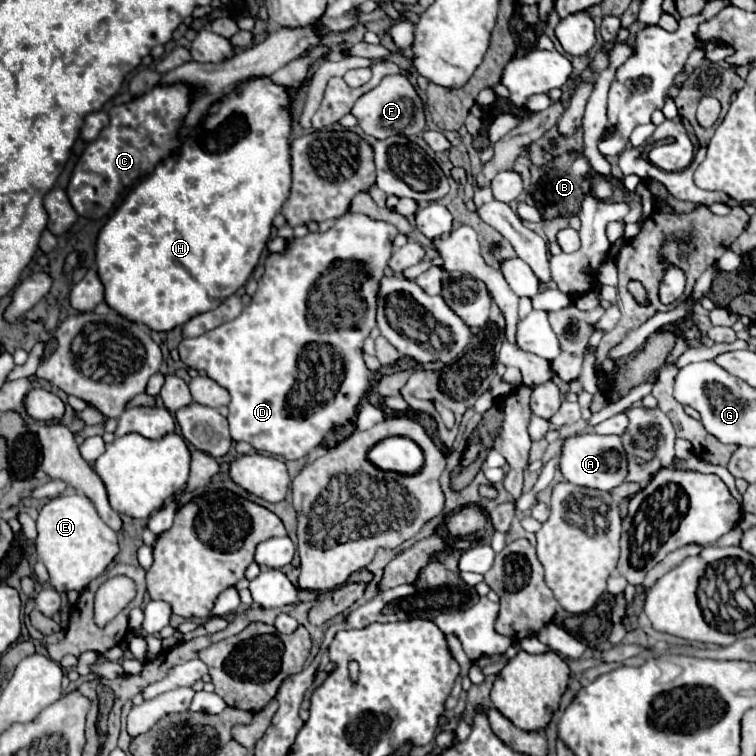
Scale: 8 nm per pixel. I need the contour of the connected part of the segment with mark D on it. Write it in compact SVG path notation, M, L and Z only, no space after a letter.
M348 214L348 216L338 218L338 222L324 234L314 232L314 234L306 234L304 238L294 238L294 240L290 240L290 250L286 254L268 254L268 258L264 262L266 272L258 280L258 290L238 318L224 322L222 326L218 326L216 330L210 330L208 334L202 334L198 338L184 338L180 342L180 346L178 346L180 360L194 370L204 370L214 382L218 382L220 386L224 386L230 392L232 400L228 404L228 410L230 410L228 422L230 422L230 434L232 434L234 442L244 440L258 452L270 452L274 456L282 456L284 460L298 460L298 458L304 458L312 448L320 446L324 442L326 434L334 426L348 422L356 414L358 402L364 396L364 392L368 390L368 380L372 376L372 372L364 366L364 360L362 360L362 342L364 342L364 338L368 338L370 330L376 326L376 290L378 290L380 278L384 276L388 258L392 254L392 242L394 242L396 234L398 234L396 226L392 226L388 222L376 222L364 214Z

